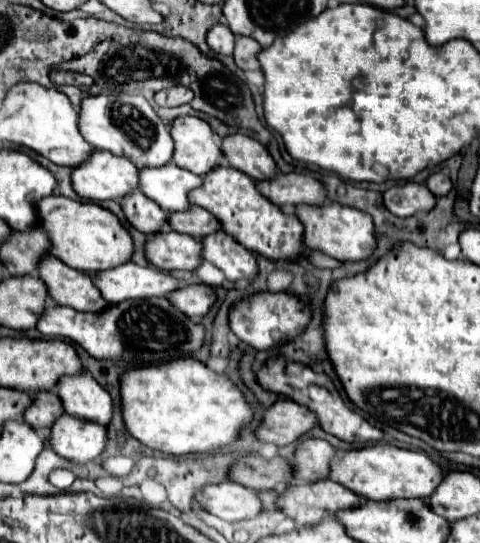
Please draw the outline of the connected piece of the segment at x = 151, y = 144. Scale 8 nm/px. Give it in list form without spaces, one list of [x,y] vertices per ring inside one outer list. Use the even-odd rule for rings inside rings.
[[[88,95],[80,101],[80,135],[96,149],[130,159],[138,169],[160,167],[172,159],[172,137],[168,127],[142,95]]]

